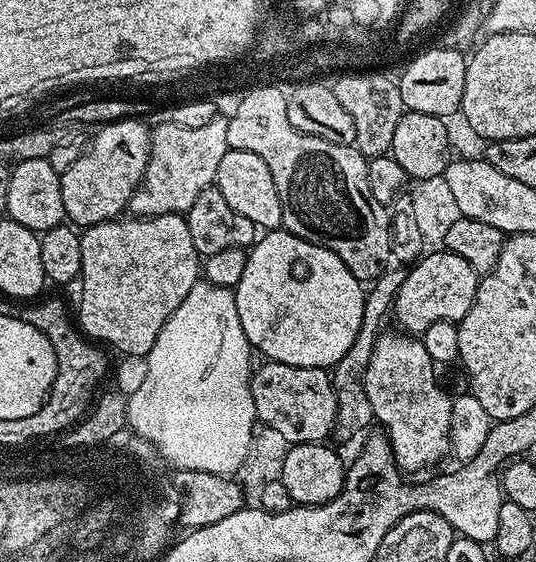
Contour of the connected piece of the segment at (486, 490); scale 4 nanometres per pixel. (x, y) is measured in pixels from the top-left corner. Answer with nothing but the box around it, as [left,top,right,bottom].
[435,450,505,545]

